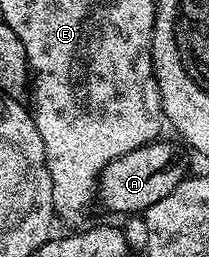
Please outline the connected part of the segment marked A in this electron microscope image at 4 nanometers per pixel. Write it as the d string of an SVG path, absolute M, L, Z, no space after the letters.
M157 141L144 147L134 149L106 165L100 174L98 184L98 203L108 211L117 211L120 215L142 213L154 205L154 201L162 201L166 193L174 193L178 185L186 178L186 163L176 152L172 143Z

